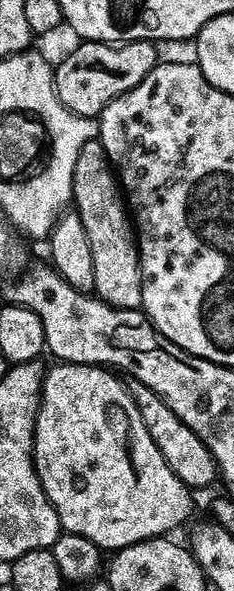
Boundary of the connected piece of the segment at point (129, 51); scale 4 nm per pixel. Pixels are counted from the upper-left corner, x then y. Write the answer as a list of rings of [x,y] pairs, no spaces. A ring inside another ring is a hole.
[[[131,41],[119,45],[81,43],[78,46],[55,74],[59,99],[77,117],[100,118],[101,112],[116,97],[124,97],[142,85],[159,64],[158,46],[152,41]]]

